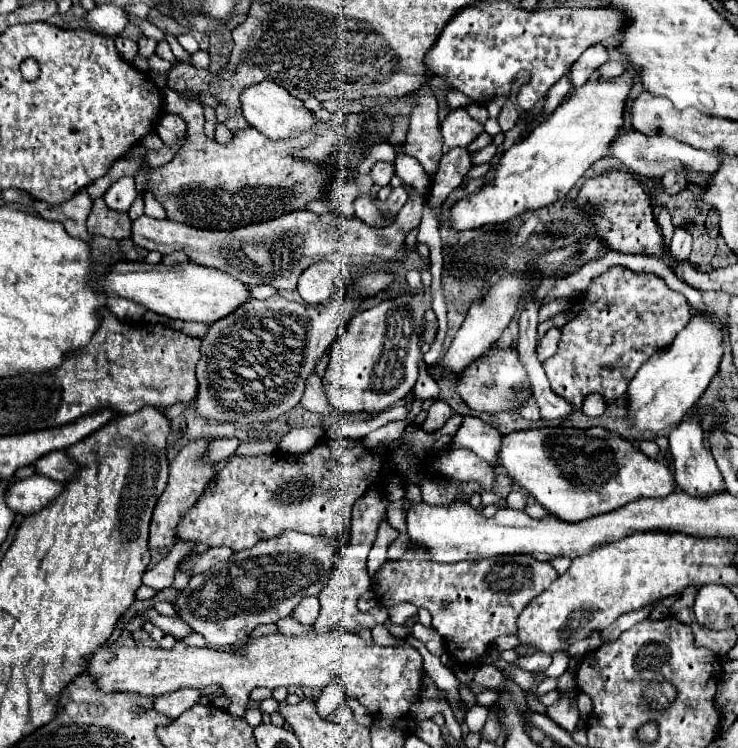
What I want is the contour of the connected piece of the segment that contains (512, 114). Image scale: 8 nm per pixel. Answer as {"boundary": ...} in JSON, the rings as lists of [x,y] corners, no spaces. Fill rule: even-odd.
{"boundary":[[[503,106],[497,120],[499,120],[501,130],[505,132],[505,130],[511,130],[511,128],[515,126],[517,118],[519,118],[519,108],[517,108],[517,106]]]}

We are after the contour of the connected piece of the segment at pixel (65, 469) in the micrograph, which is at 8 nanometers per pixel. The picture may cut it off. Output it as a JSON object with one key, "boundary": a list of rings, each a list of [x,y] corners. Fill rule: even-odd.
{"boundary":[[[49,452],[45,456],[41,456],[39,460],[33,462],[33,468],[39,476],[51,478],[51,480],[59,480],[65,482],[73,476],[75,472],[75,464],[65,456],[65,452]]]}

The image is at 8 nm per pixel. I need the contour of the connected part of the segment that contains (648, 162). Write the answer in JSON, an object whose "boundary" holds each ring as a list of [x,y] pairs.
{"boundary":[[[635,130],[623,132],[613,138],[613,142],[609,144],[609,156],[617,158],[619,162],[623,162],[627,168],[631,168],[643,178],[663,178],[665,172],[683,170],[683,168],[691,168],[697,172],[713,172],[713,168],[717,168],[717,158],[705,150],[691,148],[667,136],[645,136]]]}

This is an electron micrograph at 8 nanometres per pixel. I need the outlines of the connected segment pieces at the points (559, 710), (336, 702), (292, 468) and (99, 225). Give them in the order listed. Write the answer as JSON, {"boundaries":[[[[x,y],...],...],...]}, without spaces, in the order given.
{"boundaries":[[[[573,690],[573,692],[561,692],[561,694],[563,694],[563,698],[557,704],[553,704],[551,708],[547,708],[547,716],[555,724],[559,724],[563,730],[573,732],[575,726],[577,726],[577,720],[579,720],[579,712],[577,712],[577,708],[573,704],[573,698],[575,698],[577,690]]],[[[339,682],[329,684],[329,686],[321,692],[321,696],[317,698],[316,709],[321,718],[327,720],[332,712],[335,712],[337,708],[341,708],[345,703],[345,699],[341,696],[339,690],[343,690],[343,686],[341,686]]],[[[325,440],[321,444],[317,444],[313,450],[309,450],[307,454],[279,454],[279,452],[273,452],[265,458],[261,456],[237,456],[233,458],[219,474],[217,474],[217,486],[213,490],[209,490],[183,518],[181,526],[179,526],[179,538],[183,540],[193,540],[193,542],[203,542],[203,544],[209,544],[209,546],[229,546],[233,552],[241,552],[241,550],[247,550],[247,548],[253,548],[257,542],[261,540],[269,540],[269,538],[275,538],[279,536],[281,532],[285,530],[297,530],[297,532],[305,532],[305,534],[321,534],[321,536],[333,536],[335,540],[339,540],[343,546],[349,544],[349,530],[351,530],[351,506],[357,498],[361,498],[369,484],[375,484],[377,478],[381,478],[379,474],[379,460],[387,460],[387,452],[385,448],[373,448],[373,450],[367,450],[363,448],[361,440]]],[[[103,198],[93,200],[93,210],[87,218],[87,230],[95,236],[105,238],[129,238],[131,232],[131,220],[125,212],[115,212],[109,206],[105,206]]]]}

